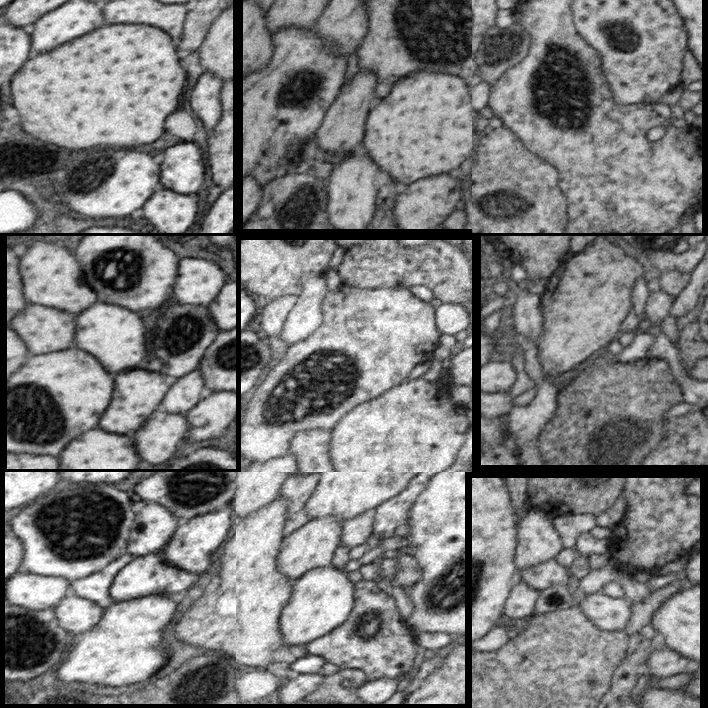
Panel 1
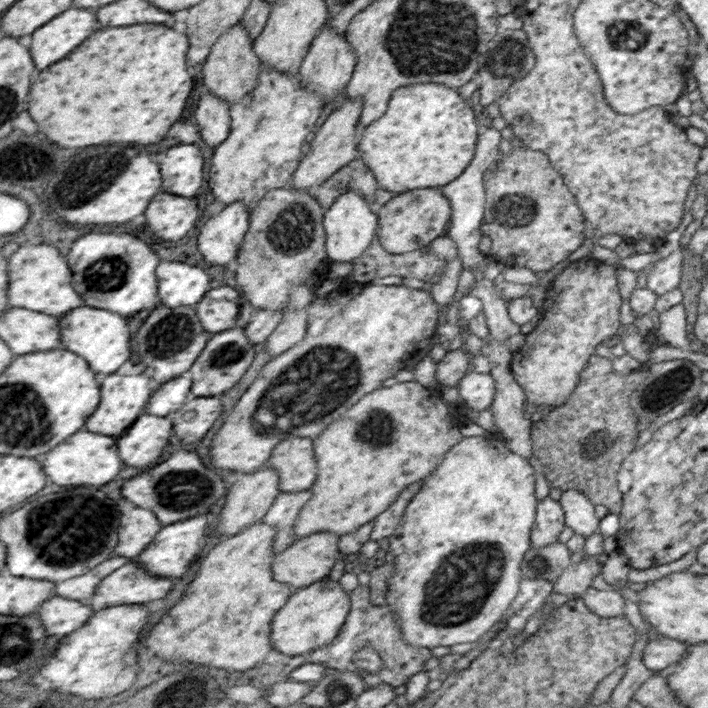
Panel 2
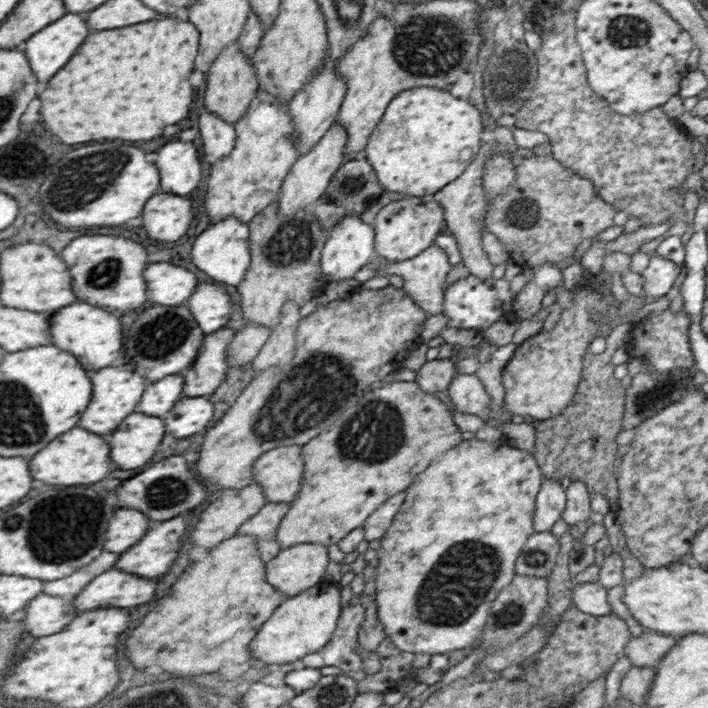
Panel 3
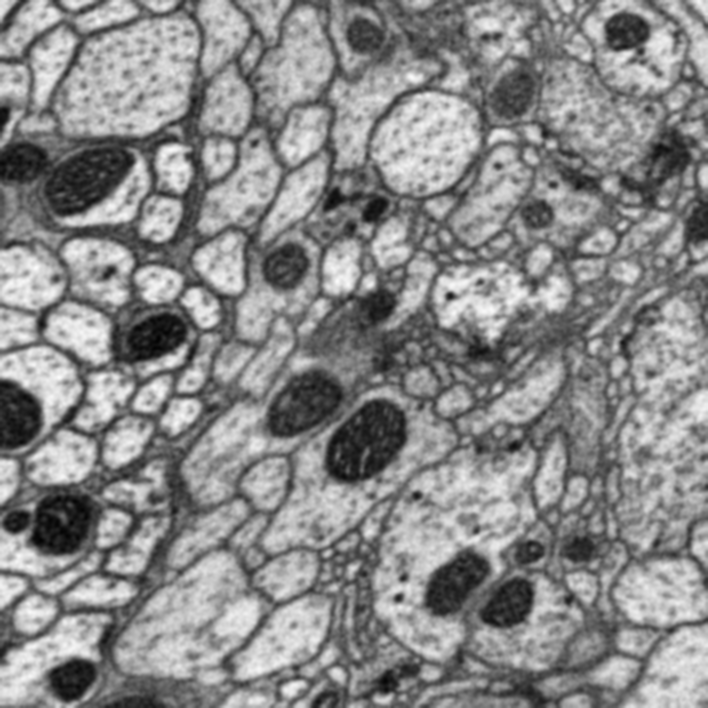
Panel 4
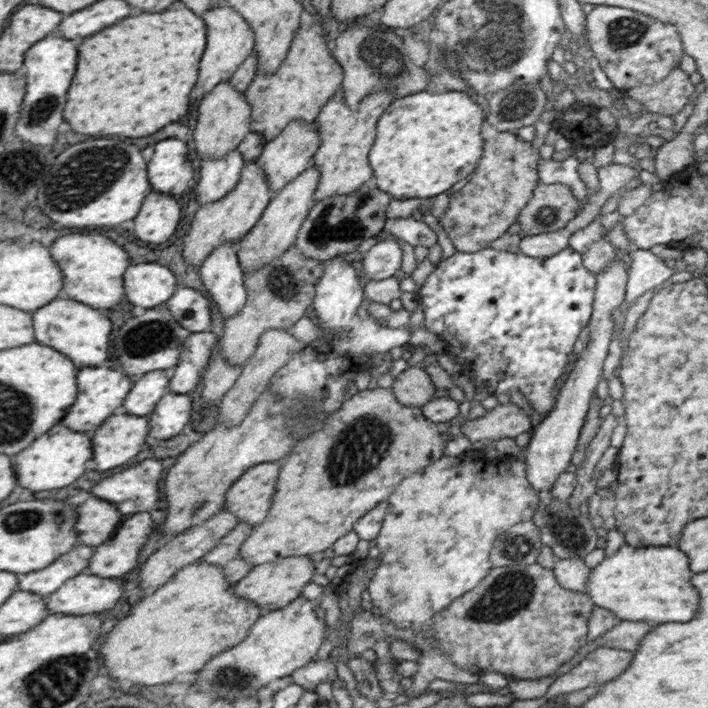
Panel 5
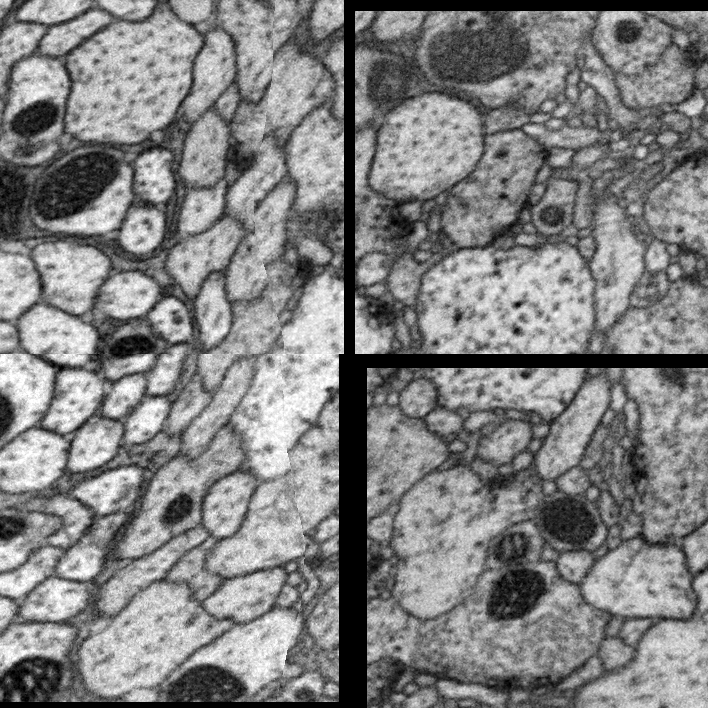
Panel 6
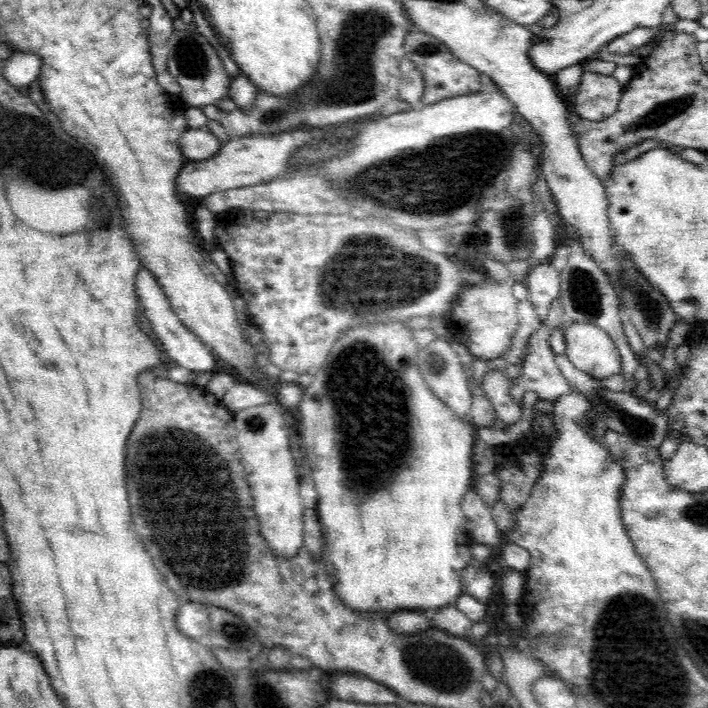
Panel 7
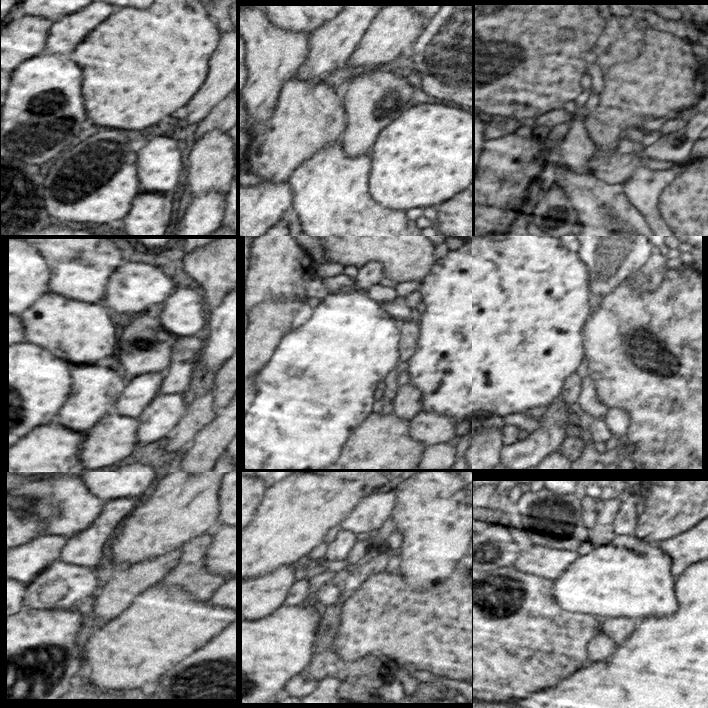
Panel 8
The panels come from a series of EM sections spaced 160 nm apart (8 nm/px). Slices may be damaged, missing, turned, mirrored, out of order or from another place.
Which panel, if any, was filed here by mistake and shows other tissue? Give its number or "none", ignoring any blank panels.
7

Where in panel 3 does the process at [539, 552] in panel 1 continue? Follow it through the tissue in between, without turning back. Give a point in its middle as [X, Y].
[551, 505]

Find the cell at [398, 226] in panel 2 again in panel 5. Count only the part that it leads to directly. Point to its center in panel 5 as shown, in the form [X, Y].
[383, 261]

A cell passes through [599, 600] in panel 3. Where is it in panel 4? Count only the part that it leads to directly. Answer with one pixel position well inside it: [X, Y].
[583, 584]

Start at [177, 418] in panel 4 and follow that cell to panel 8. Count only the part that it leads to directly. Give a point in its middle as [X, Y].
[162, 417]

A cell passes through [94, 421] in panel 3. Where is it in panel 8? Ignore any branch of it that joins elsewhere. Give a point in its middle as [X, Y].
[97, 389]

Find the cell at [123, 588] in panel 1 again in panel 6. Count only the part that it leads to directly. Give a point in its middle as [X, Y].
[63, 599]

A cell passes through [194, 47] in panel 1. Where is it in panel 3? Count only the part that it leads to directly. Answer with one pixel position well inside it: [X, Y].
[223, 16]

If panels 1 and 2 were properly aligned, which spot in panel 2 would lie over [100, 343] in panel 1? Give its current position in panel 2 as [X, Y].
[94, 347]

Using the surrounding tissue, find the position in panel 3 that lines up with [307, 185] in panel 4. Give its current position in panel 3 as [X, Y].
[307, 185]

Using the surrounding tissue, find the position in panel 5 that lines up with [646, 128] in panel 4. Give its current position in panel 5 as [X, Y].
[646, 128]

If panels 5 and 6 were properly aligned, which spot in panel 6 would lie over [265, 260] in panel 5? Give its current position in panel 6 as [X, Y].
[255, 270]

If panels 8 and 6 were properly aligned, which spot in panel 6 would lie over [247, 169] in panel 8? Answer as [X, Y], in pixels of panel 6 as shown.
[233, 173]

